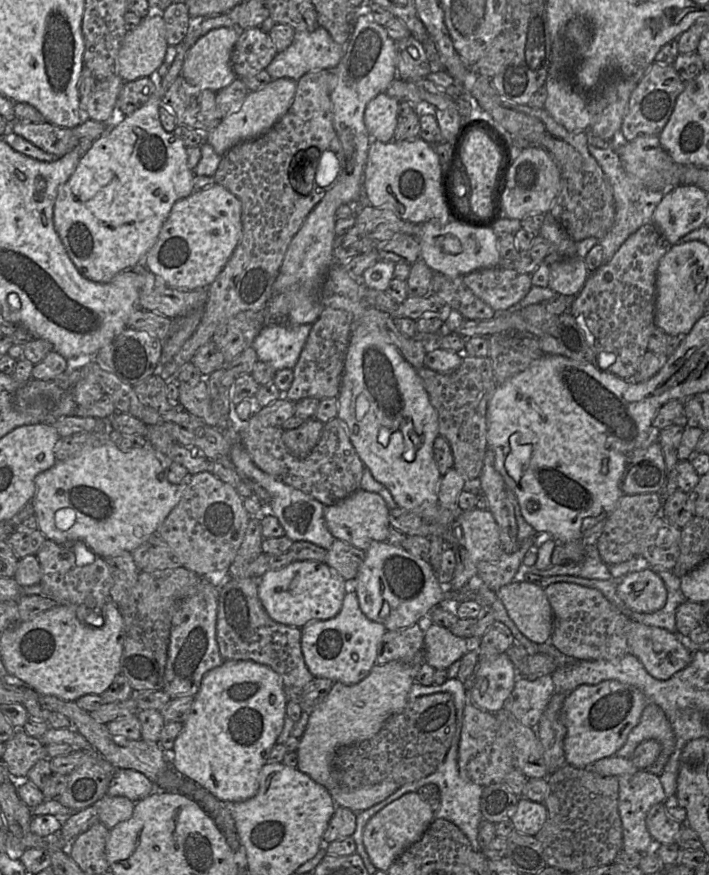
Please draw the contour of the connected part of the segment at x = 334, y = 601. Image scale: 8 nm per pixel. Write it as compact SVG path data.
M293 561L288 566L266 572L258 581L258 596L270 618L294 628L303 628L307 623L334 618L342 608L346 593L346 581L325 562L318 561Z

